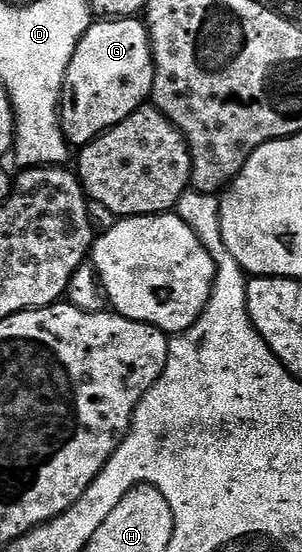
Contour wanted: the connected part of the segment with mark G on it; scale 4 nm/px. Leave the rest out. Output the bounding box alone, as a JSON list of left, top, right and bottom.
[61,17,153,148]

